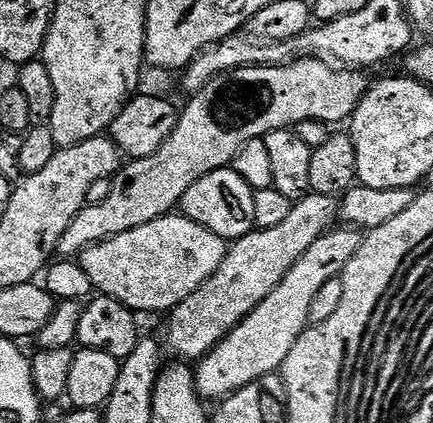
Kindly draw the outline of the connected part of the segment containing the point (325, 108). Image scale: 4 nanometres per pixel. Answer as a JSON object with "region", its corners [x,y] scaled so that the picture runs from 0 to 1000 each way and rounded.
{"region":[[[727,135],[681,139],[677,149],[654,149],[640,158],[552,158],[513,177],[497,177],[420,253],[416,284],[402,296],[402,314],[393,314],[388,331],[346,371],[289,383],[259,423],[259,444],[247,466],[231,480],[203,480],[185,496],[180,513],[162,522],[162,541],[143,551],[136,600],[148,608],[182,605],[194,586],[212,584],[238,565],[291,551],[300,541],[319,541],[319,532],[337,532],[346,522],[372,518],[376,508],[404,501],[430,447],[439,447],[439,437],[448,437],[457,418],[476,418],[476,409],[494,409],[533,390],[550,352],[568,333],[605,329],[642,305],[681,305],[697,286],[774,296],[792,281],[794,288],[811,284],[822,251],[855,203],[855,187],[841,177],[848,175],[838,165],[788,163],[764,147]]]}

